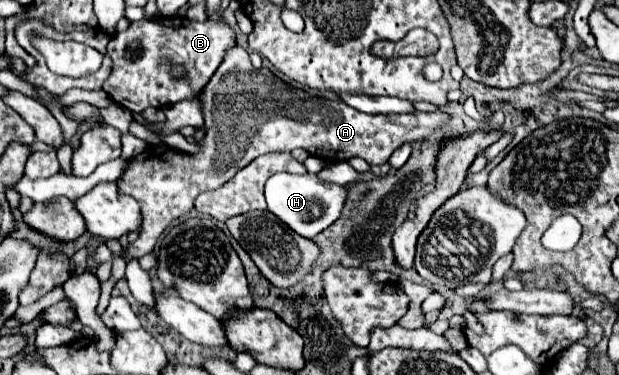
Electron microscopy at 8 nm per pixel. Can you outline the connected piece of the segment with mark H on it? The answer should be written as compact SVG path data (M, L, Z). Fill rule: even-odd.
M276 173L266 183L268 211L274 213L280 221L284 221L294 233L306 239L314 239L320 231L330 227L342 215L346 197L348 197L346 187L324 181L314 173L304 173L304 175Z

